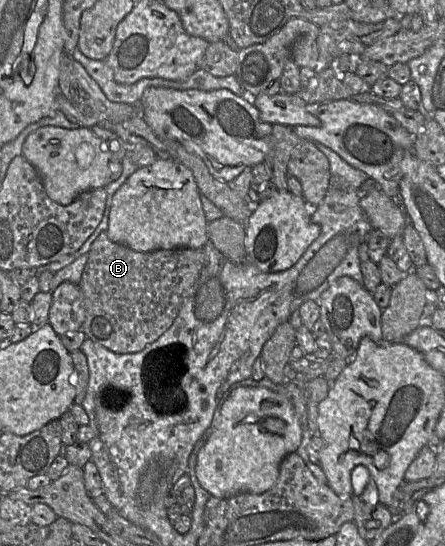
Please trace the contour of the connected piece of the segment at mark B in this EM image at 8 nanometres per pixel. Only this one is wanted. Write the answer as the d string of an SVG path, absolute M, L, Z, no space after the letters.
M102 232L90 247L79 284L85 305L81 331L118 354L142 351L172 325L200 275L203 262L203 248L138 252L112 242Z

